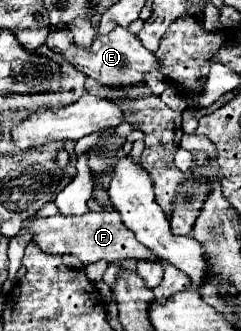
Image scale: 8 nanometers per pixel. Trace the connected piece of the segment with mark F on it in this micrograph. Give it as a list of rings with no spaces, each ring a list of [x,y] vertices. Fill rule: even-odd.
[[[98,211],[98,213],[84,213],[84,215],[54,215],[48,219],[28,219],[24,221],[26,227],[30,227],[30,231],[34,233],[34,241],[40,245],[40,249],[44,249],[44,253],[58,253],[58,255],[74,255],[78,257],[84,265],[88,263],[96,263],[100,259],[108,261],[108,263],[118,263],[124,259],[144,259],[144,261],[154,261],[156,255],[144,247],[142,243],[136,241],[134,233],[128,231],[124,227],[124,223],[120,221],[120,213],[112,211]]]

